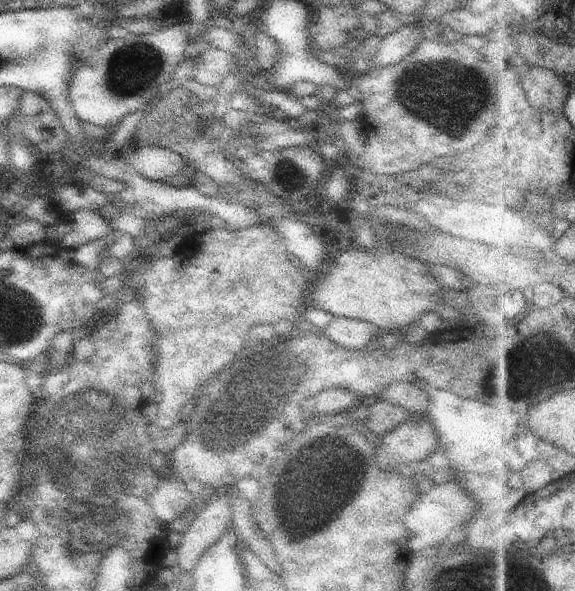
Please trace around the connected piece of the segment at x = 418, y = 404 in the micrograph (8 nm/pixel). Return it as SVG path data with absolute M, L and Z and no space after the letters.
M395 381L387 385L380 398L403 407L412 416L425 415L429 404L428 398L422 390L405 381Z

